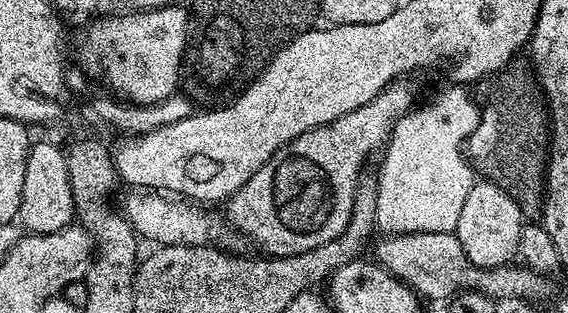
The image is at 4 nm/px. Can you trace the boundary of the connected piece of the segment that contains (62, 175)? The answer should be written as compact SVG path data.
M33 141L28 148L26 156L26 176L22 180L22 200L20 201L20 212L18 222L29 234L53 234L59 230L65 230L67 226L73 225L76 218L76 201L70 188L70 172L68 171L68 160L63 149L59 150L52 142Z

